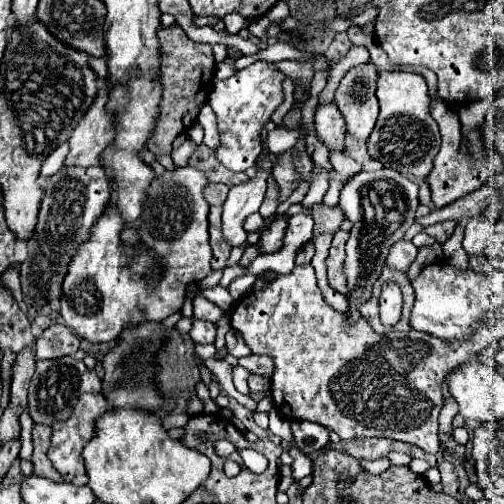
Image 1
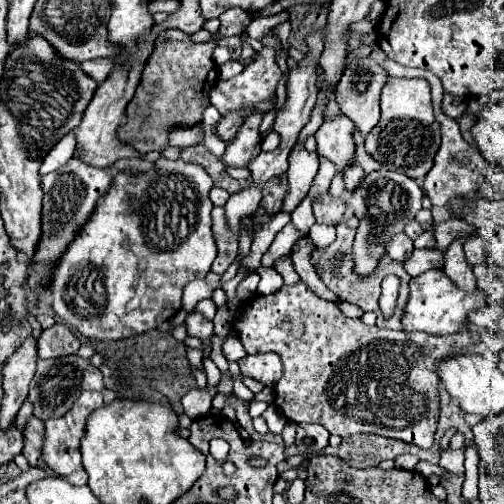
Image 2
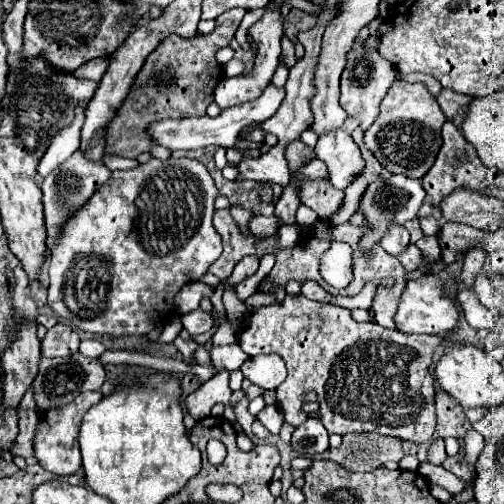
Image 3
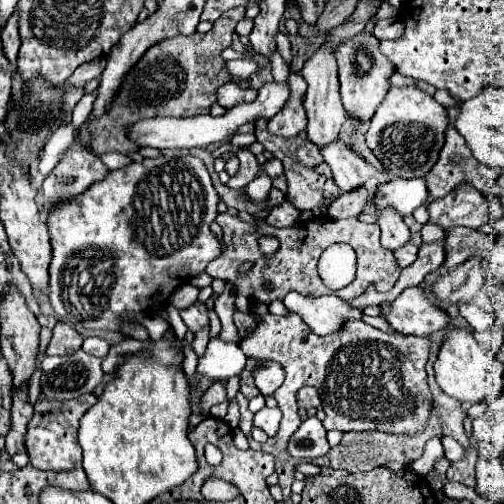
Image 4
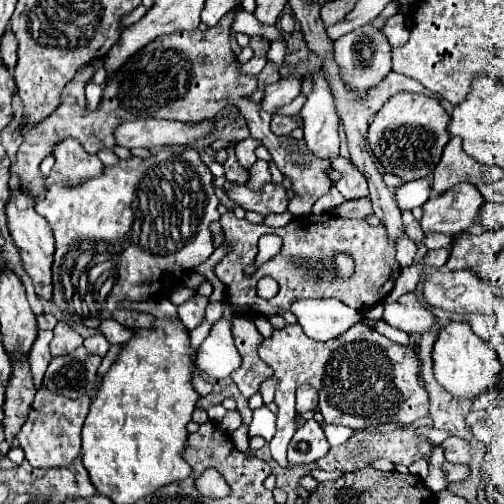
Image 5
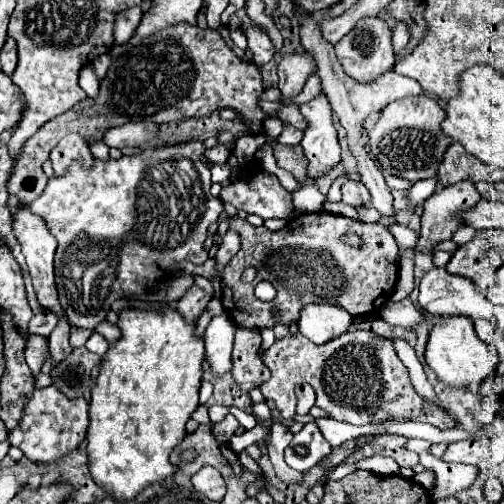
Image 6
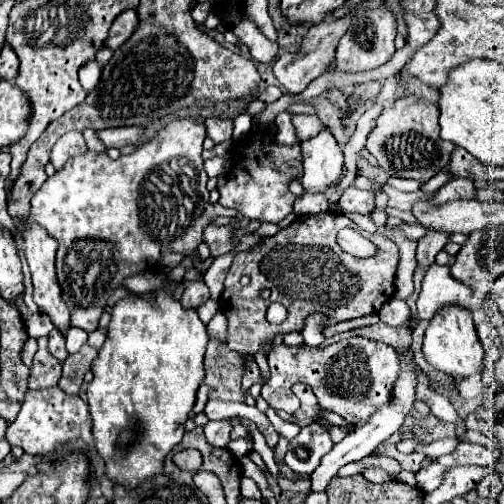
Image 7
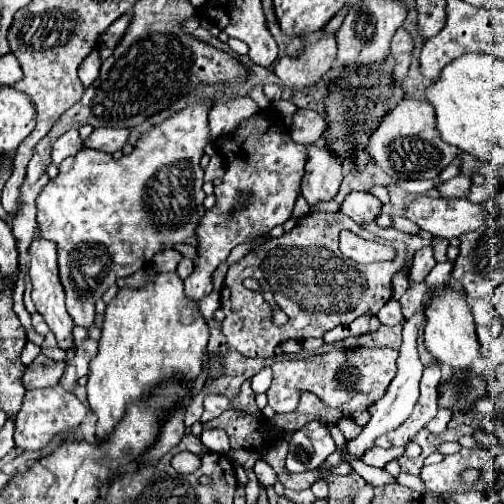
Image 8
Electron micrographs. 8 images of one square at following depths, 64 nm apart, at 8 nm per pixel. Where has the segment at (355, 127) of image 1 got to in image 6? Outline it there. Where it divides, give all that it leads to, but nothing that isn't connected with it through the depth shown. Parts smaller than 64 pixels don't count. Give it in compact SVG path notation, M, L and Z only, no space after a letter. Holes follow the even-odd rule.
M364 18L352 32L348 32L338 44L336 44L336 56L342 62L344 72L354 78L356 82L372 82L384 72L388 72L394 64L394 52L390 42L390 28L380 18Z

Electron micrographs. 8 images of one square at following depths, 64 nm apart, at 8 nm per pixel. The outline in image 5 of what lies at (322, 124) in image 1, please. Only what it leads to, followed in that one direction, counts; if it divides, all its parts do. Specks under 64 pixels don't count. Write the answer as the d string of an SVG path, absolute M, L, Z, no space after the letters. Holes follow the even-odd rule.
M334 156L332 168L340 172L340 180L336 182L336 188L344 198L362 198L368 196L368 180L366 176L356 168L356 164L350 158Z

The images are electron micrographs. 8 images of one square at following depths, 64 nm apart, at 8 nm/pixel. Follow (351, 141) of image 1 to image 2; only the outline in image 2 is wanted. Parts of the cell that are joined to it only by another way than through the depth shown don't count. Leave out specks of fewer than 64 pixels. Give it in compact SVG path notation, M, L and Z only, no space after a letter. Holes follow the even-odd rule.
M357 148L355 150L355 161L360 164L360 166L362 166L366 174L369 174L374 170L378 170L380 167L379 162L376 162L376 160L374 160L372 156L366 152L365 149Z

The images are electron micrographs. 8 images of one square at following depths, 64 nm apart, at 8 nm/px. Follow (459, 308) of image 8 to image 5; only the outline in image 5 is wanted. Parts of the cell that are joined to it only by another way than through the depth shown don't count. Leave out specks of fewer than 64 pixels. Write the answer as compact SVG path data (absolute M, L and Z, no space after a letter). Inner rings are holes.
M468 322L446 324L438 334L432 356L434 356L434 378L444 390L448 390L456 398L472 400L480 394L490 392L500 380L502 362L498 360L496 352L472 332Z

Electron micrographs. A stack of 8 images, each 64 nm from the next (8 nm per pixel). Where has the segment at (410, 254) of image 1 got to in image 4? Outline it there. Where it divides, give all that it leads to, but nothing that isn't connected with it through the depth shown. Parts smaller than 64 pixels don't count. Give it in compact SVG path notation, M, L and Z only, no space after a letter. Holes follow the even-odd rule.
M384 208L378 212L378 224L382 228L382 246L396 252L410 240L410 230L402 222L402 218L392 212L392 208Z

